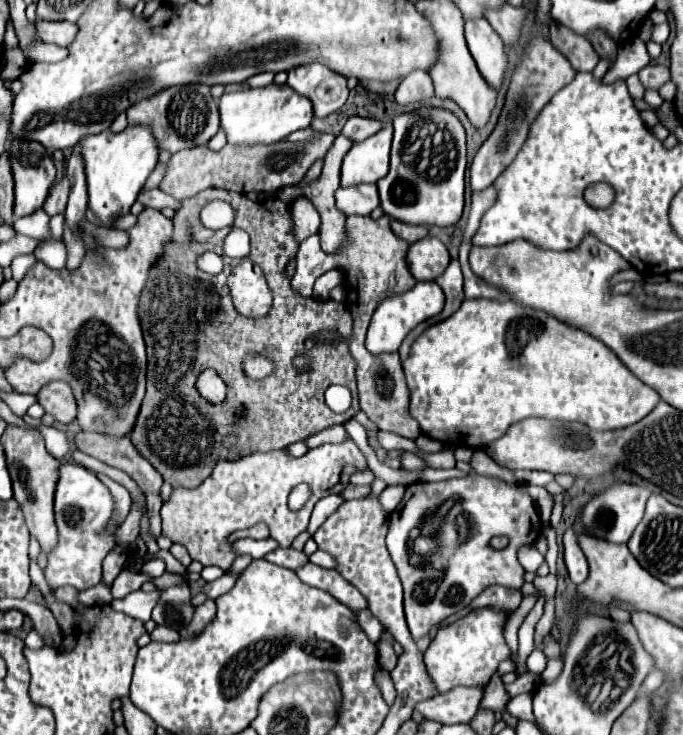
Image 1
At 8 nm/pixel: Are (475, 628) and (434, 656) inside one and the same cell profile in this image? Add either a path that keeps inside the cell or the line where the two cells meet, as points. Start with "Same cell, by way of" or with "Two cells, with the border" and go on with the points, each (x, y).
Same cell, by way of (473, 642), (438, 659)

